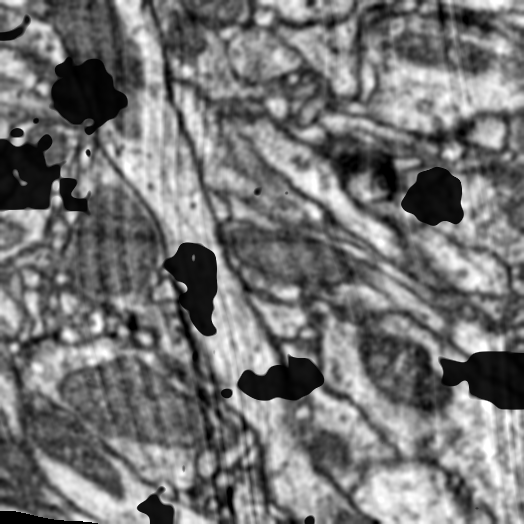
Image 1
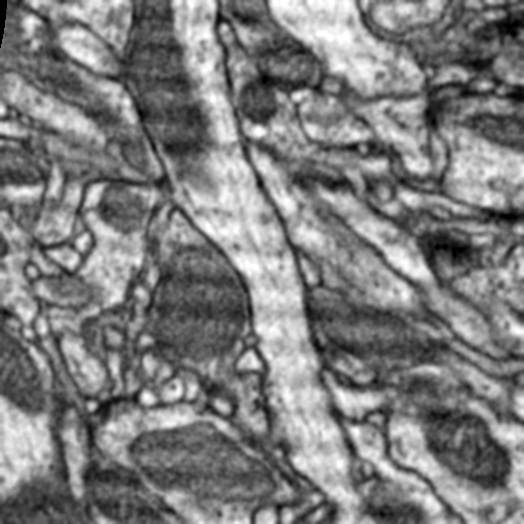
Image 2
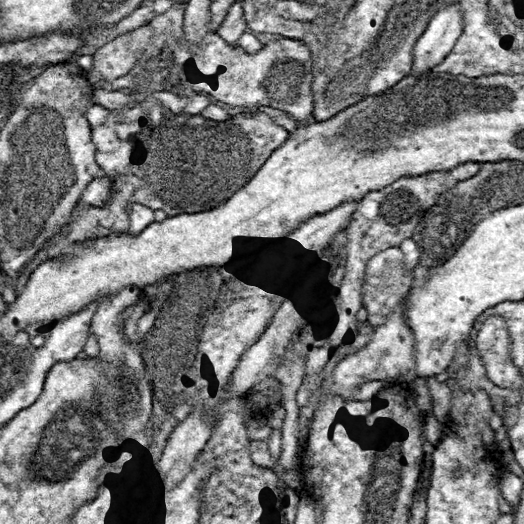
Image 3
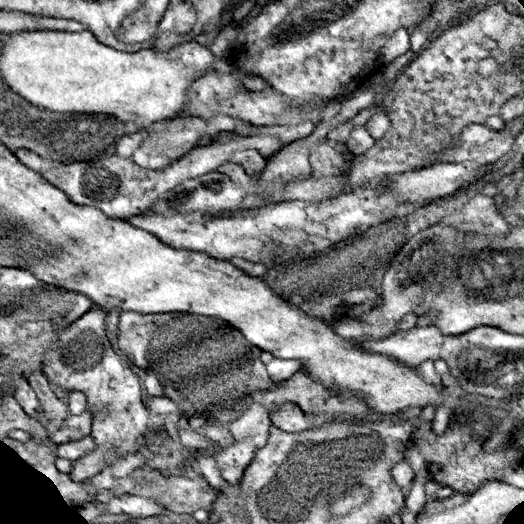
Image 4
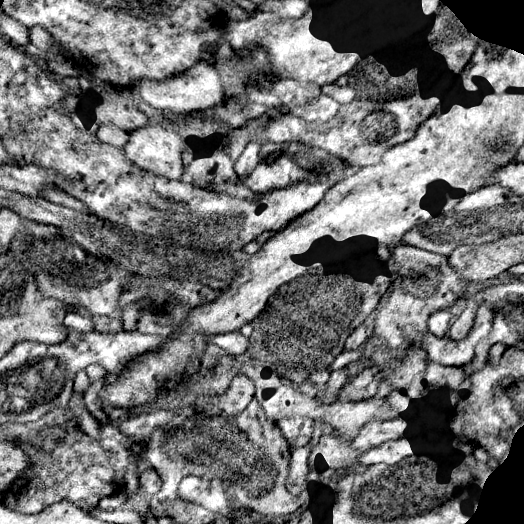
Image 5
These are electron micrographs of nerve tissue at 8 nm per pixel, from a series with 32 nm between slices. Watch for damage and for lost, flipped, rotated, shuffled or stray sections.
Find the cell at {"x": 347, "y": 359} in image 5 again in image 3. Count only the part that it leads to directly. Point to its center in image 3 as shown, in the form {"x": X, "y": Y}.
{"x": 198, "y": 103}

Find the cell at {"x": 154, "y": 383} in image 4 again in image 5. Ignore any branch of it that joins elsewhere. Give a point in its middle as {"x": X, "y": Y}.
{"x": 356, "y": 338}

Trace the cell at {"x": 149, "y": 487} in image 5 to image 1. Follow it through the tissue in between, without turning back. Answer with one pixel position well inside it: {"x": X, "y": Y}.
{"x": 207, "y": 465}

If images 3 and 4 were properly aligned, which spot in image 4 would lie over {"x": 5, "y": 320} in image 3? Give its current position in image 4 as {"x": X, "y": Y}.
{"x": 446, "y": 402}

